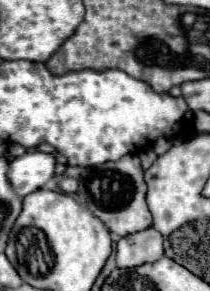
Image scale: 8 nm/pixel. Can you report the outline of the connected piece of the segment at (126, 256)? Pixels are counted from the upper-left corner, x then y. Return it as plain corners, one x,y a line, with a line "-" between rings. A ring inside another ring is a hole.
155,228
127,236
117,244
117,266
137,268
147,262
157,262
163,256
163,236

